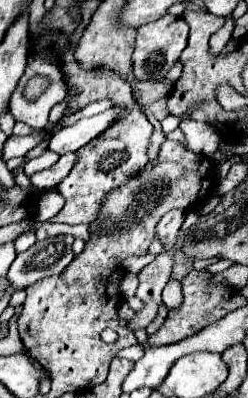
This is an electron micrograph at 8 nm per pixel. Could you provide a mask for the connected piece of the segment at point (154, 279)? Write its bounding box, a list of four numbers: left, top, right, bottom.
[127,251,173,331]

